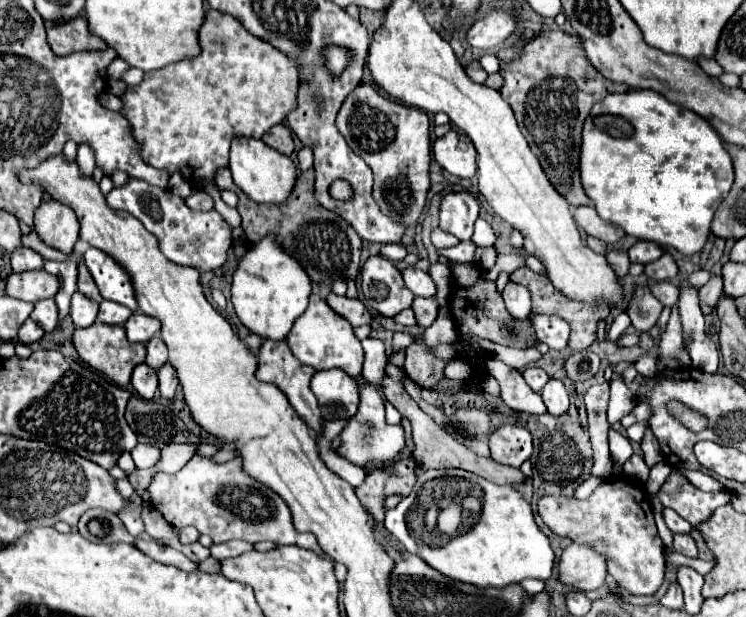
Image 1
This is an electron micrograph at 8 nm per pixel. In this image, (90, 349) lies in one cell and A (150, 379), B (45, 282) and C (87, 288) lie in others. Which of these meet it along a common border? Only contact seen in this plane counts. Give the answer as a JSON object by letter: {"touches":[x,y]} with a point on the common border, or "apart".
{"A":{"touches":[132,372]},"B":"apart","C":"apart"}

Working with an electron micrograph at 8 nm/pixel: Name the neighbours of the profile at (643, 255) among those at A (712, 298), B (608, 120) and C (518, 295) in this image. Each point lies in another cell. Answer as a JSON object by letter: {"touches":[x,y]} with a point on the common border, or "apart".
{"A":"apart","B":{"touches":[651,242]},"C":"apart"}

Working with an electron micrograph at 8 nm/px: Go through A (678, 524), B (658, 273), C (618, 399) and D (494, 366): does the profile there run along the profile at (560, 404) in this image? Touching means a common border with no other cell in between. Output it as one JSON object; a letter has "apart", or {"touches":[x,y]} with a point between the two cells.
{"A":"apart","B":"apart","C":"apart","D":{"touches":[543,401]}}

